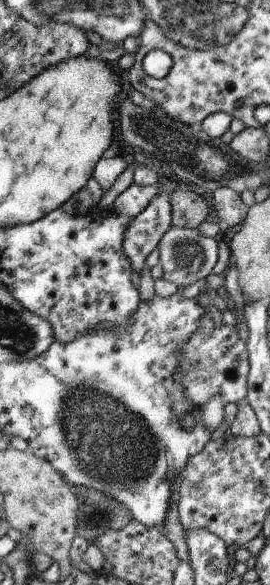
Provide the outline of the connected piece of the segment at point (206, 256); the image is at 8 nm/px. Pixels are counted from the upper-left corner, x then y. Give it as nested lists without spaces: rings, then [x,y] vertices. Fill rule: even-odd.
[[[172,224],[161,237],[158,248],[159,262],[163,267],[162,278],[175,283],[178,287],[187,287],[201,278],[207,278],[218,260],[218,242],[201,234],[199,229],[181,228]]]

